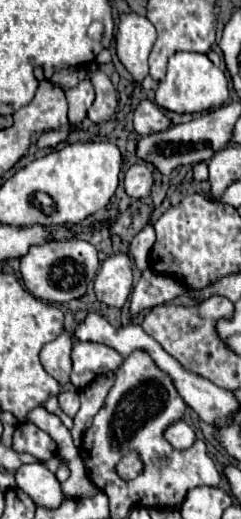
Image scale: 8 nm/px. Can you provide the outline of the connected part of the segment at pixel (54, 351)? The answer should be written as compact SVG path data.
M63 331L55 341L47 343L41 349L41 365L45 367L45 371L55 377L61 385L69 383L69 373L71 373L71 347L73 341L71 337Z

